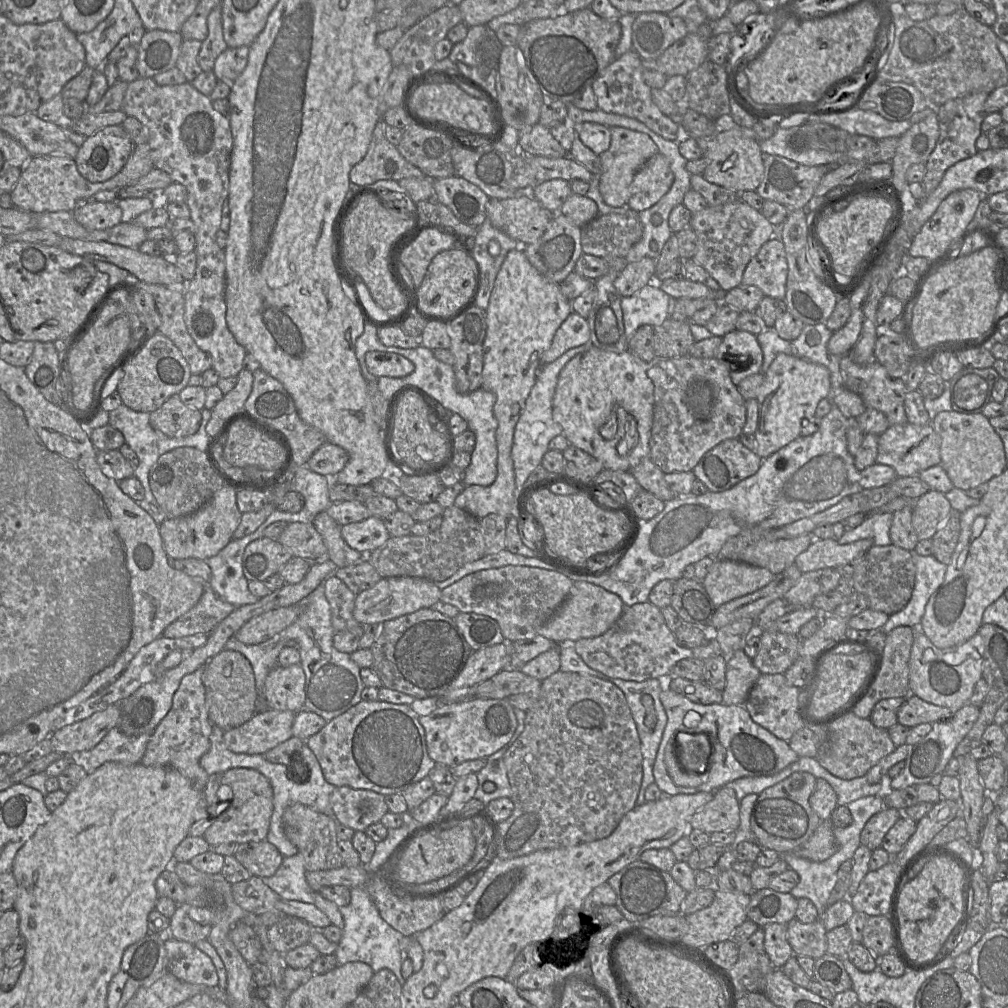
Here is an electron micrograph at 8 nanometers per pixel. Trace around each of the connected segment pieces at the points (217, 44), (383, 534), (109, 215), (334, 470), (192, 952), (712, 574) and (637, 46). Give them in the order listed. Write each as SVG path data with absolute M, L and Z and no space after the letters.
M221 4L215 7L207 18L208 34L202 41L198 64L202 71L213 71L217 57L228 48L223 36Z
M372 515L363 521L342 526L341 535L346 544L359 553L374 551L390 537L383 520Z
M82 202L73 211L75 220L88 230L103 230L121 222L122 210L117 202Z
M326 442L313 453L306 466L318 474L334 477L345 467L348 460L349 454L344 448Z
M169 935L164 941L167 971L178 979L209 988L218 988L218 975L210 957L194 944Z
M716 559L702 584L715 606L753 593L769 584L775 575L766 568Z
M661 12L639 13L632 25L632 47L644 60L657 60L664 51L688 34L685 21Z

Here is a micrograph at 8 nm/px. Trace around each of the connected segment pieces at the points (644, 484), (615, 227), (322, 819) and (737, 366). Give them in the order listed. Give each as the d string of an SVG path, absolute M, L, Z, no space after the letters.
M650 457L642 459L630 469L630 473L644 490L660 500L666 502L676 497L664 479L665 473L651 461Z
M628 208L624 214L597 216L582 227L581 247L585 254L596 257L625 258L642 235L639 213Z
M294 803L284 810L282 826L288 840L303 856L306 871L338 869L344 865L338 850L334 817L314 811L303 804Z
M734 330L722 337L714 358L730 363L730 378L737 387L746 377L761 373L763 351L757 336Z

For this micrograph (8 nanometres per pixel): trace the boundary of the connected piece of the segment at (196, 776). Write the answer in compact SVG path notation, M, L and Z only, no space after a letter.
M205 666L200 667L182 678L173 695L171 709L151 734L145 754L140 760L147 767L165 766L176 769L199 792L203 792L209 779L208 773L200 765L200 759L209 751L216 730L206 707L206 690L202 681L204 668Z

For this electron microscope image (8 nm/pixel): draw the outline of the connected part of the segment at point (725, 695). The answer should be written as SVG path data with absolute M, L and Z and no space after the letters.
M743 649L737 650L731 658L727 658L726 683L722 690L722 703L725 705L744 705L748 694L756 680L760 676L760 671L753 664Z

